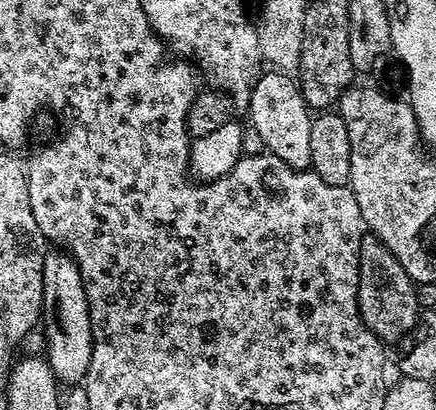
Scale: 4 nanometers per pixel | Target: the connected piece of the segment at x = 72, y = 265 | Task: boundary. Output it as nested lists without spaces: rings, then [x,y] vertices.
[[[66,250],[48,251],[43,259],[43,315],[41,332],[47,335],[45,359],[56,380],[63,386],[75,386],[86,377],[93,358],[93,326],[89,318],[89,298],[77,262]]]

